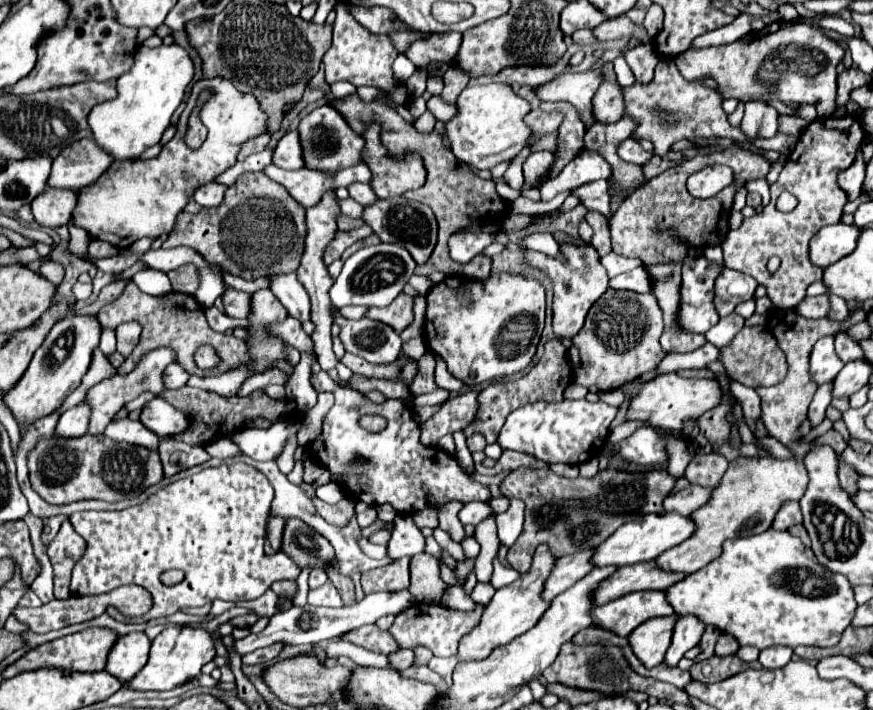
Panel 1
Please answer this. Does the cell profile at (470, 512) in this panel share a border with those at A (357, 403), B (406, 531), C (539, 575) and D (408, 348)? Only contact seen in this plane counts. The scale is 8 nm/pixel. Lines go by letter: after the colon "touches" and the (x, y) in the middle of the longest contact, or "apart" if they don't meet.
A: touches (475, 500)
B: apart
C: apart
D: apart

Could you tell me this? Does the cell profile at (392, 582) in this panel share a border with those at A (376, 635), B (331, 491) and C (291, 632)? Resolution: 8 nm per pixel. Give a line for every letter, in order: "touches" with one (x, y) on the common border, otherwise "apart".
A: apart
B: apart
C: touches (386, 590)

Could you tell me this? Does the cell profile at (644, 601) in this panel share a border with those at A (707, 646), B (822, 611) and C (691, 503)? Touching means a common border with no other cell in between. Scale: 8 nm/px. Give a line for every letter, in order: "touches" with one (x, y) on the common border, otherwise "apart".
A: apart
B: touches (669, 602)
C: apart

